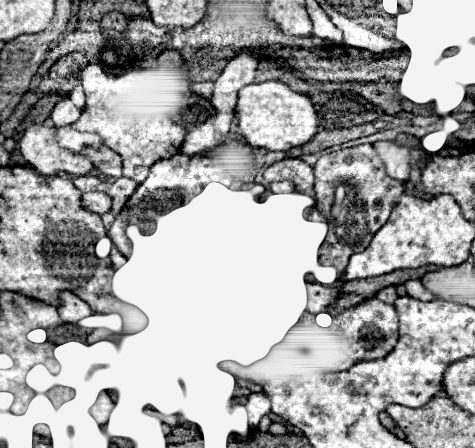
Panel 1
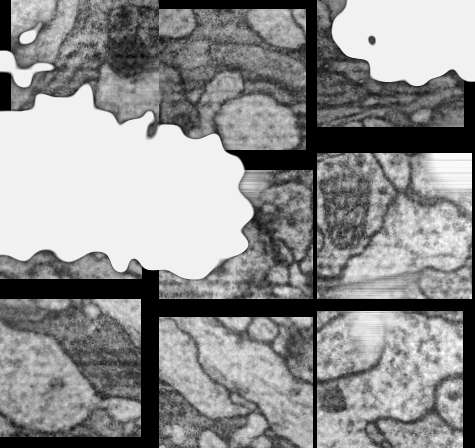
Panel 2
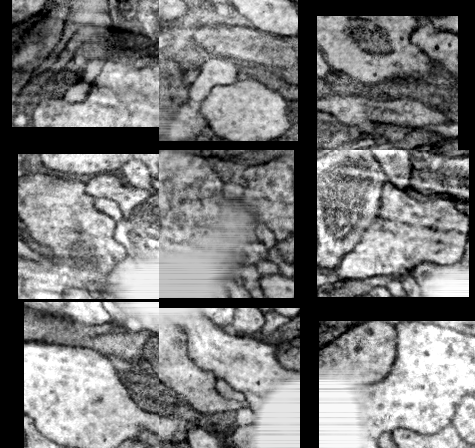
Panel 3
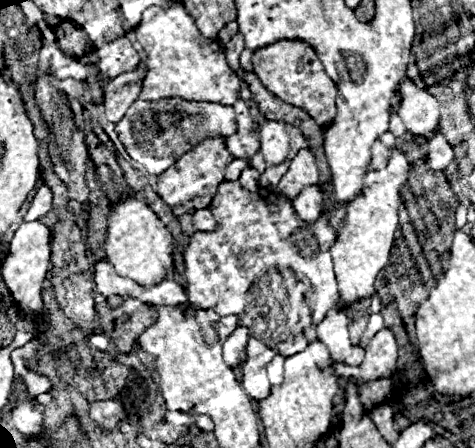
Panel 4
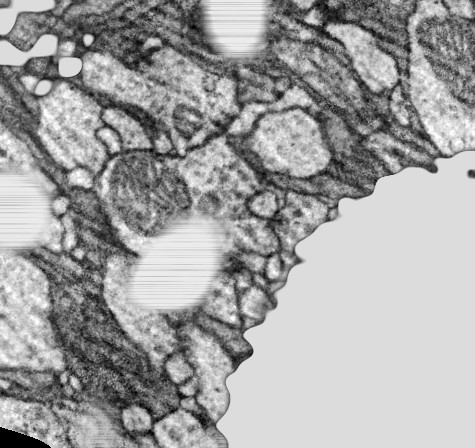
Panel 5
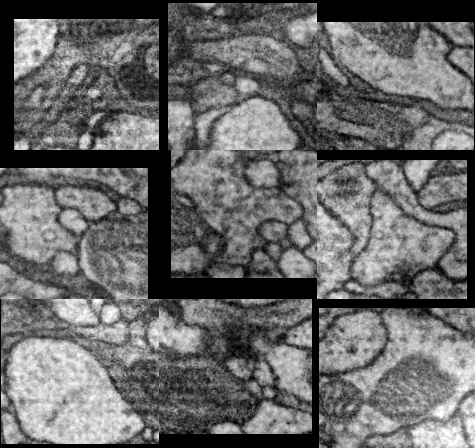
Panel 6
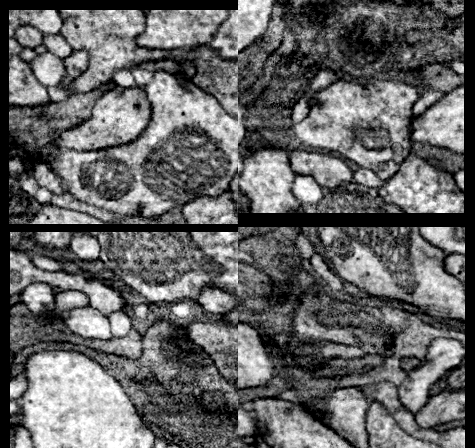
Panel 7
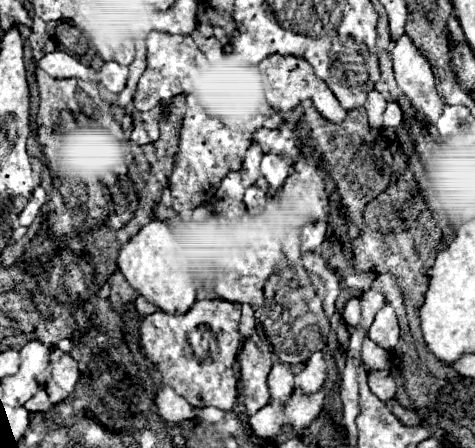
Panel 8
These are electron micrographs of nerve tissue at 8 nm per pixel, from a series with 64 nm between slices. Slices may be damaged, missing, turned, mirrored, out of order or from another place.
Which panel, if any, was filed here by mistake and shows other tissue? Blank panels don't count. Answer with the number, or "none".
none

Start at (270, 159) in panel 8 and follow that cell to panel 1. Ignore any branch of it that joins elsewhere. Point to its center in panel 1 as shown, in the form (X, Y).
(314, 299)

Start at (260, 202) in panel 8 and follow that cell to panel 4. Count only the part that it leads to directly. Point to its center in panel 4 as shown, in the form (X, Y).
(249, 179)

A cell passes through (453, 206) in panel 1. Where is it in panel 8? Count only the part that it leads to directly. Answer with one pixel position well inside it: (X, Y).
(175, 64)

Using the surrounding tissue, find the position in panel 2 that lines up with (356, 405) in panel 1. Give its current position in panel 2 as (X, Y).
(343, 417)

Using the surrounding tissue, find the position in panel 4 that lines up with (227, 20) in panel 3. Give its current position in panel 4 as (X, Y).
(53, 292)

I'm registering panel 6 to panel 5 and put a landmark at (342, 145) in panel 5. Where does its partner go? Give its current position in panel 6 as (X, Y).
(307, 111)

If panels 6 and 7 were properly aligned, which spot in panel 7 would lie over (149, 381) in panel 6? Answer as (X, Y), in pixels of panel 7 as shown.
(159, 394)

